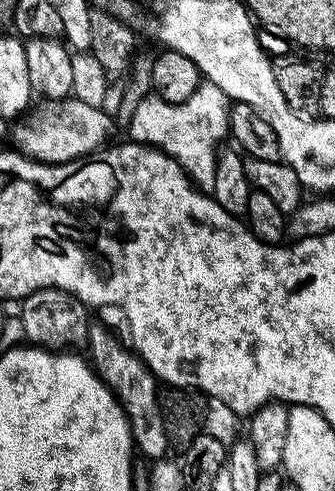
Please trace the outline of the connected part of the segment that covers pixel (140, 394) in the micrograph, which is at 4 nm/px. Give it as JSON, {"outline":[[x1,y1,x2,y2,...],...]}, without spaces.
{"outline":[[93,321,88,327,86,354,96,375,120,401,128,423,131,424,131,434,137,451,144,458,156,462,163,459,167,455,166,450,170,448,160,415,158,379,152,375,148,365,136,355,136,351,126,345,121,335,120,338,114,331,107,330,102,323]]}

